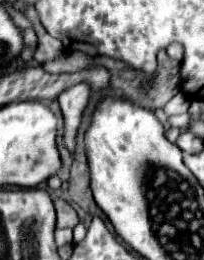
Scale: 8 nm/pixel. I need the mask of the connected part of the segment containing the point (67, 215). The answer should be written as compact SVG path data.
M53 198L55 210L57 210L57 228L73 228L79 222L77 212L61 198Z

